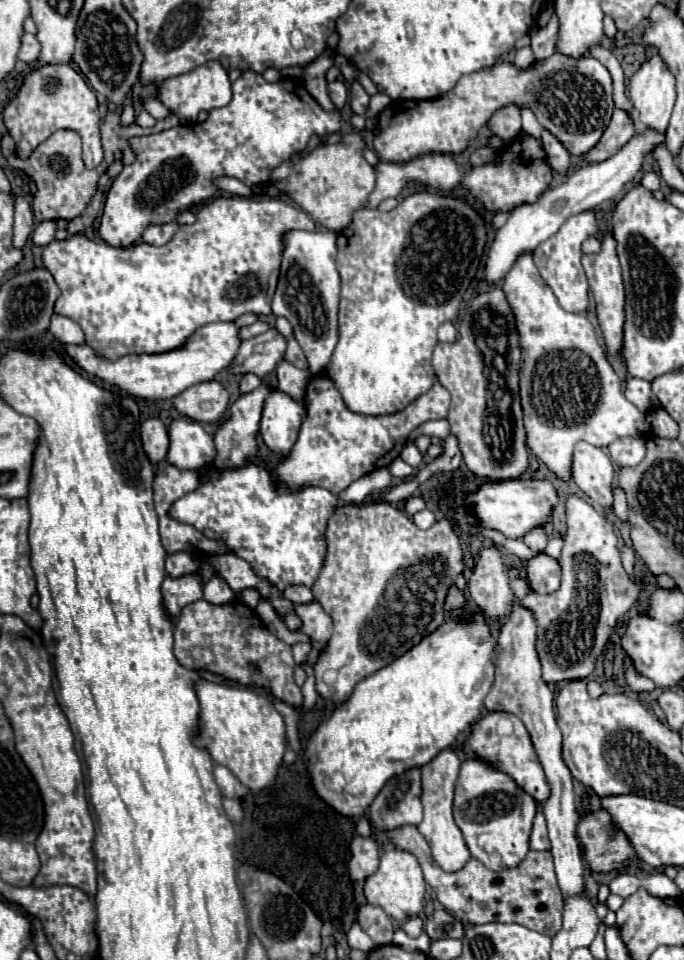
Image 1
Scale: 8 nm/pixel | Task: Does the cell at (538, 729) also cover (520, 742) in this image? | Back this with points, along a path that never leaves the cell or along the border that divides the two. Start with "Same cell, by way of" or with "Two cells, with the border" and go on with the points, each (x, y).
Two cells, with the border (489, 712), (508, 712), (521, 719), (527, 732), (529, 732), (533, 748), (543, 767), (550, 788)

